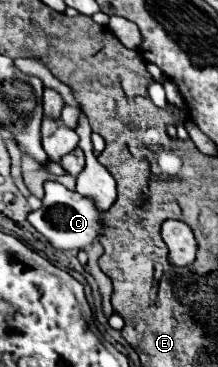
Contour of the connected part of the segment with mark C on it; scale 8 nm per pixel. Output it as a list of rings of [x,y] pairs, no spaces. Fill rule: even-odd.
[[[44,182],[44,198],[38,210],[28,214],[28,222],[56,248],[56,250],[90,250],[94,242],[100,240],[106,224],[104,210],[100,210],[90,196],[80,196],[78,192],[68,190],[60,182]]]

